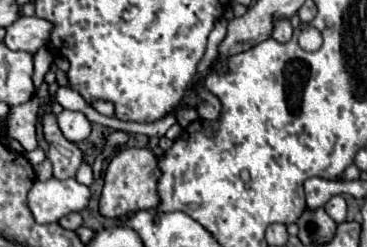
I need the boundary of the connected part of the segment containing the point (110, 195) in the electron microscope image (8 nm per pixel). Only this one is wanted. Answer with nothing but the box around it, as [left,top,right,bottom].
[99,147,159,219]

